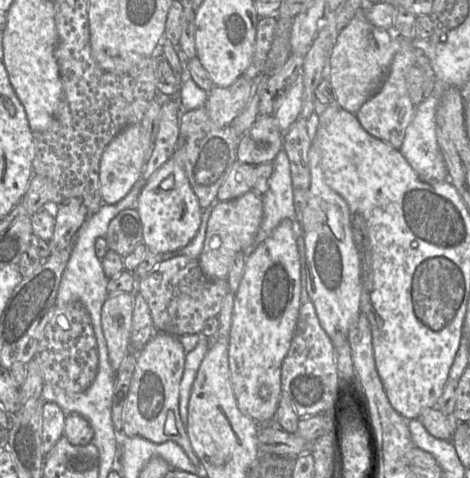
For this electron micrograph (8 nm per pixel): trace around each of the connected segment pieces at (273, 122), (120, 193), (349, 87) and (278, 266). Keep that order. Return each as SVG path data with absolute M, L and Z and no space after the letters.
M259 116L252 127L240 137L237 160L254 166L272 163L282 145L283 133L275 116Z
M139 124L126 127L111 140L102 153L99 168L100 192L104 203L115 204L130 192L142 177L150 152L150 139L143 134Z
M363 7L356 11L348 25L339 32L328 59L328 78L342 109L356 114L377 92L398 49L399 40L391 30L370 23Z
M283 220L246 258L244 273L235 293L232 324L229 336L230 378L240 411L259 423L269 423L275 416L281 389L281 369L290 348L301 307L301 264L291 220Z

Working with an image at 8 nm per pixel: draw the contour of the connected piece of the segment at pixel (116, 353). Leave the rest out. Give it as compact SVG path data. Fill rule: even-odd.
M133 293L109 295L101 310L101 325L106 340L108 358L117 372L124 357L131 352L130 336L134 309Z

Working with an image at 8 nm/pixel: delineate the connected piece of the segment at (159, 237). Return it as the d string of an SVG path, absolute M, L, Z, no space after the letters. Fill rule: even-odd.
M171 158L145 182L136 201L143 227L143 242L158 254L185 247L195 237L201 224L202 208L184 169Z

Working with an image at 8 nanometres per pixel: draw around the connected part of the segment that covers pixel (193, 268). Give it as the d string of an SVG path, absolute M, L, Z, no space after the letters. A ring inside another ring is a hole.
M179 255L162 260L147 276L137 278L136 290L145 299L151 313L155 332L175 336L200 334L206 321L219 314L224 297L229 292L227 279L211 279L202 271L199 259Z

